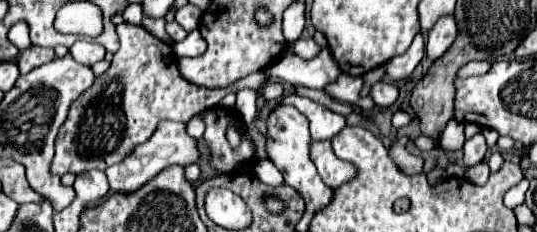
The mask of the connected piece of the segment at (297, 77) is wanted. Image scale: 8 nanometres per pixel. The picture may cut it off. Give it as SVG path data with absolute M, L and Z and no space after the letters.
M327 47L313 59L301 57L279 57L273 65L263 69L269 79L281 79L289 85L305 85L313 89L325 89L327 85L335 83L341 75L331 51Z

